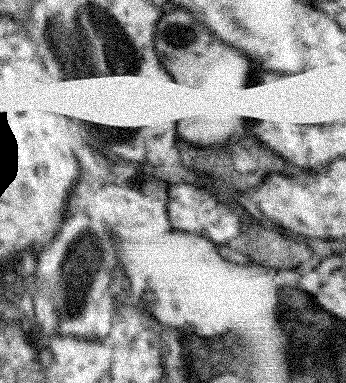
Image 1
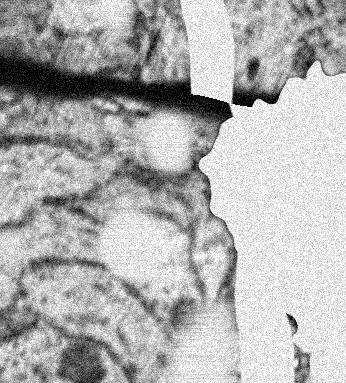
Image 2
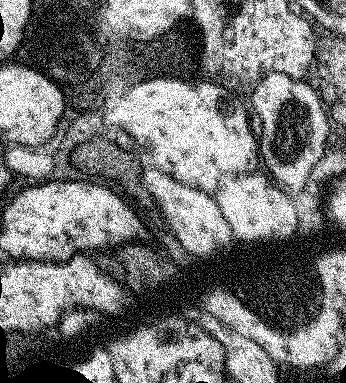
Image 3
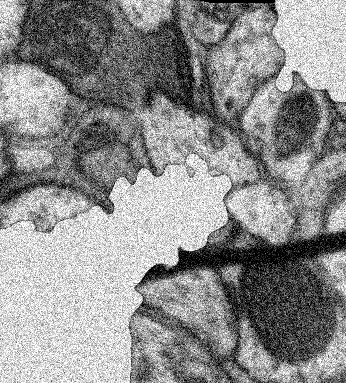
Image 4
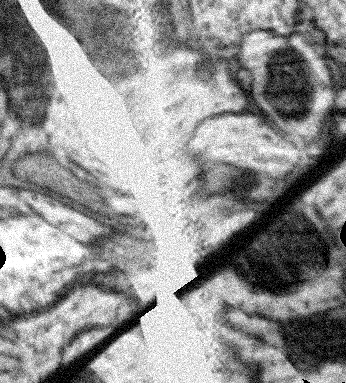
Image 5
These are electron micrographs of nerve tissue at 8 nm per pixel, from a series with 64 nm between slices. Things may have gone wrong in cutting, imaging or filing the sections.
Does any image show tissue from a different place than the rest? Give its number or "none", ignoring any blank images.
none

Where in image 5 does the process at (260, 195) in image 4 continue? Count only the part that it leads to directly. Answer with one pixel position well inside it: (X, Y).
(242, 138)

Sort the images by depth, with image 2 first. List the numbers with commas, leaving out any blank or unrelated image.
2, 1, 5, 3, 4

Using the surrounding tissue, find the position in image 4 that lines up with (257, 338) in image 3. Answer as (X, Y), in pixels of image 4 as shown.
(274, 377)

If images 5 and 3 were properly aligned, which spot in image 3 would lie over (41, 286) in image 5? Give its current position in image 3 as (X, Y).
(39, 239)

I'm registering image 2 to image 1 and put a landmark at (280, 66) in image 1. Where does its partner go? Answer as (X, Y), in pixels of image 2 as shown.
(102, 273)

